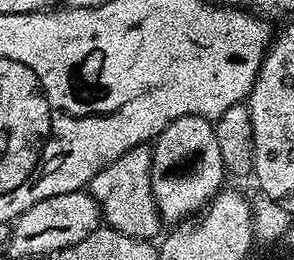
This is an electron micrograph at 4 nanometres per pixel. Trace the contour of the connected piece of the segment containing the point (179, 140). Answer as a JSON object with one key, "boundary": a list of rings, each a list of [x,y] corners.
{"boundary":[[[180,116],[180,120],[172,120],[164,132],[160,132],[152,143],[152,192],[156,200],[156,208],[160,212],[163,223],[182,224],[193,219],[195,215],[206,209],[218,191],[223,189],[222,178],[227,177],[226,165],[220,156],[220,144],[216,144],[214,122],[200,116]]]}

